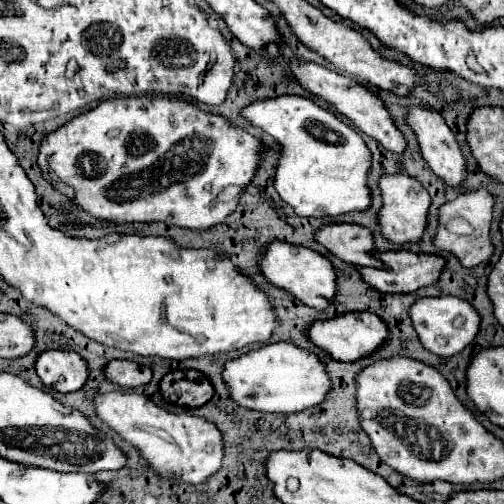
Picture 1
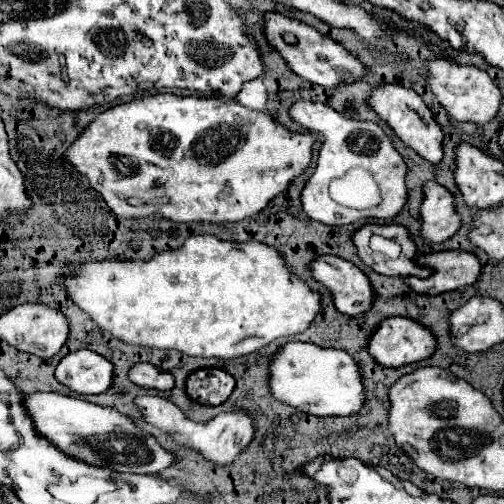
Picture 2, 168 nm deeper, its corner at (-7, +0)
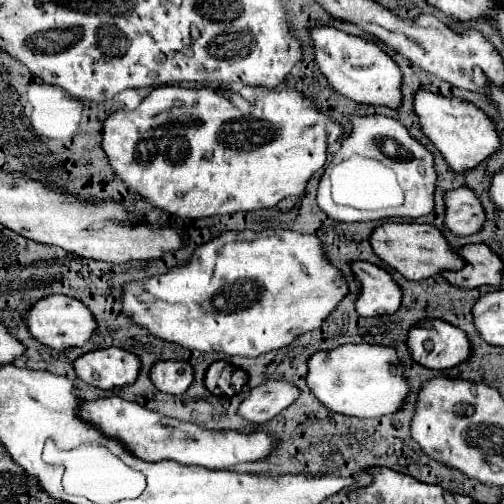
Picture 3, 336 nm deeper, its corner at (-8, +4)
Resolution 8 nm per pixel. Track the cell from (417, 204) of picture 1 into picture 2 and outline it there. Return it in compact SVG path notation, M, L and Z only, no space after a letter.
M435 180L423 184L423 202L419 206L421 238L429 242L445 242L459 230L459 216L453 208L453 196Z

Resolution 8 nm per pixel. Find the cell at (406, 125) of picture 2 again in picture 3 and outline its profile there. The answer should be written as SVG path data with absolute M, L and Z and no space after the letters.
M426 90L416 92L416 114L420 118L420 126L424 134L434 142L434 146L442 152L446 162L456 170L474 170L488 156L502 150L502 140L496 132L496 124L486 116L478 106L460 98L446 98L440 94L432 94Z

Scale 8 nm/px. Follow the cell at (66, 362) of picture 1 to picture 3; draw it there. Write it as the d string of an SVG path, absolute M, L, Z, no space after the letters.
M124 348L94 350L76 360L76 374L102 390L116 390L136 382L140 372L140 358Z

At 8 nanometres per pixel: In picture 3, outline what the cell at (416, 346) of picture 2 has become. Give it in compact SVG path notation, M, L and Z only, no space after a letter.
M444 320L418 322L408 334L408 348L418 364L434 370L450 370L472 354L468 336Z

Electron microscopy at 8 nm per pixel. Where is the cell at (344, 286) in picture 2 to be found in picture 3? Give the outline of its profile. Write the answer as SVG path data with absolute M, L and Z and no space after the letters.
M354 262L352 270L362 282L362 292L356 300L360 316L384 316L400 308L402 290L384 268L368 262Z

